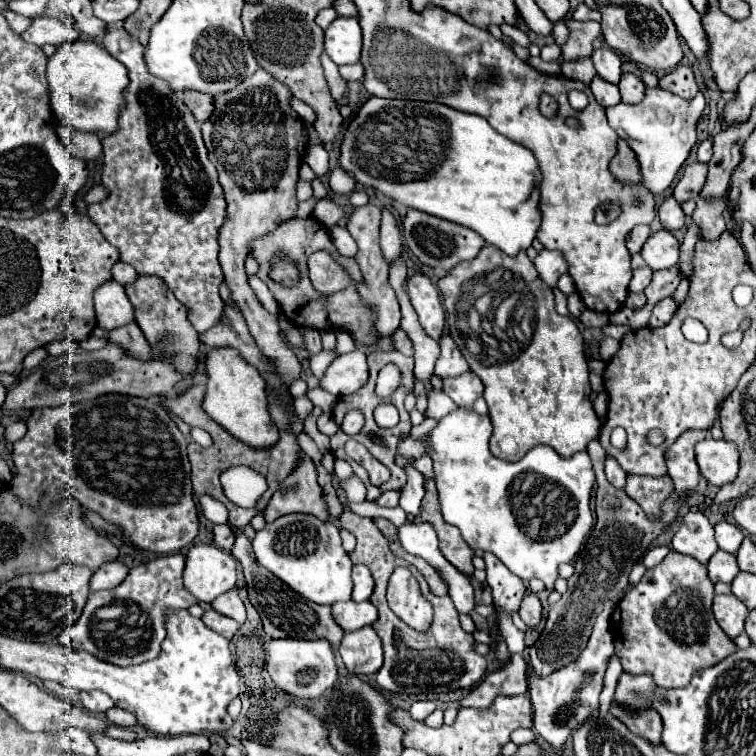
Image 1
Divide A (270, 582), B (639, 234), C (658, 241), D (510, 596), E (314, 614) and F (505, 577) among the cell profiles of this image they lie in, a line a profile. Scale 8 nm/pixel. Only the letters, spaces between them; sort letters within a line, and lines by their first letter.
A E
B
C
D F

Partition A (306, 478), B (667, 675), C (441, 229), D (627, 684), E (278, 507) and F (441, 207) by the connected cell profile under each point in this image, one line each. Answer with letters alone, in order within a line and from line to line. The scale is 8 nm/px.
A E
B
C
D
F

